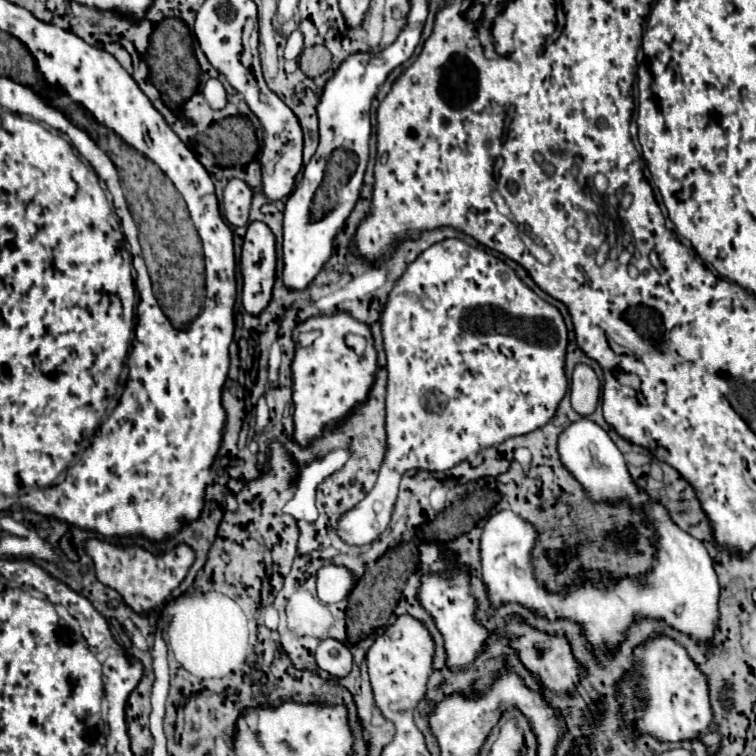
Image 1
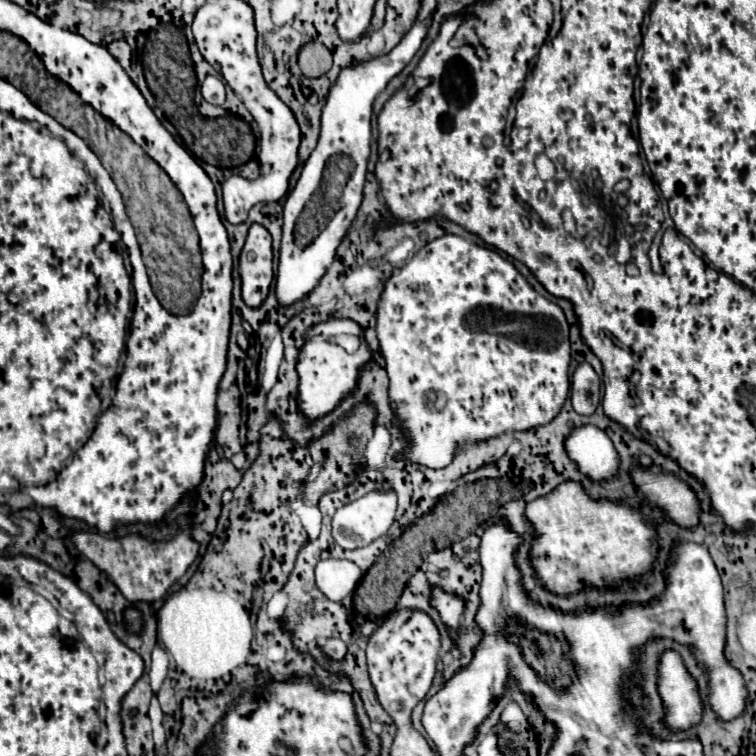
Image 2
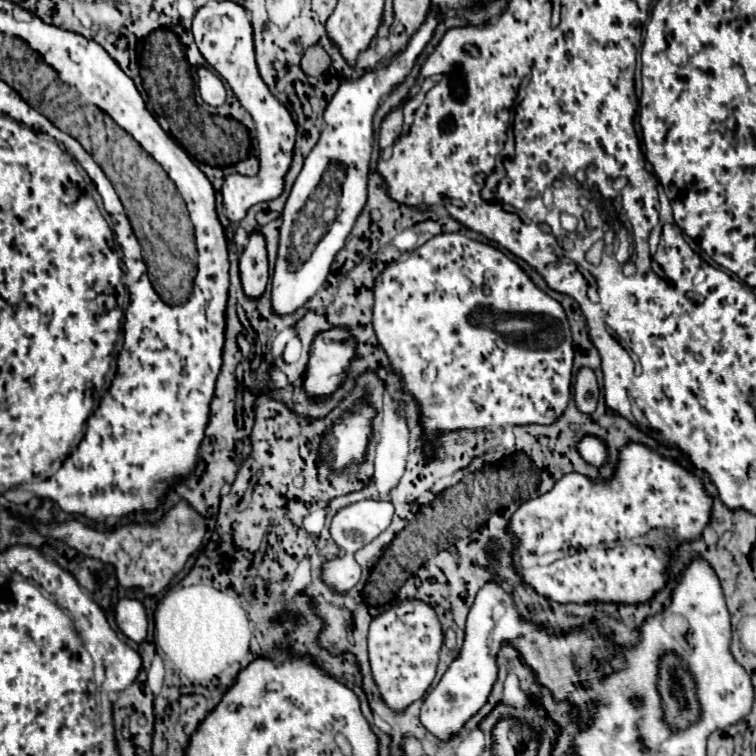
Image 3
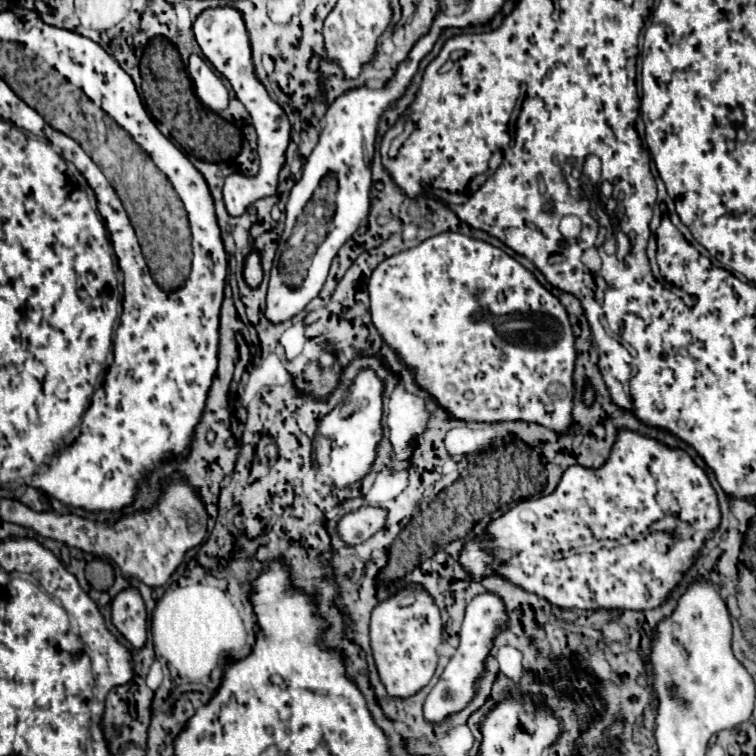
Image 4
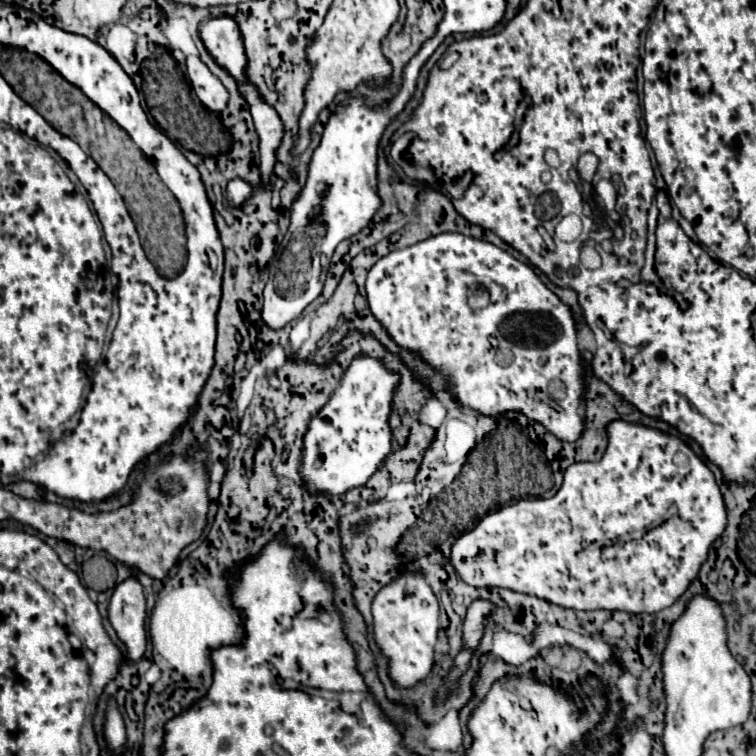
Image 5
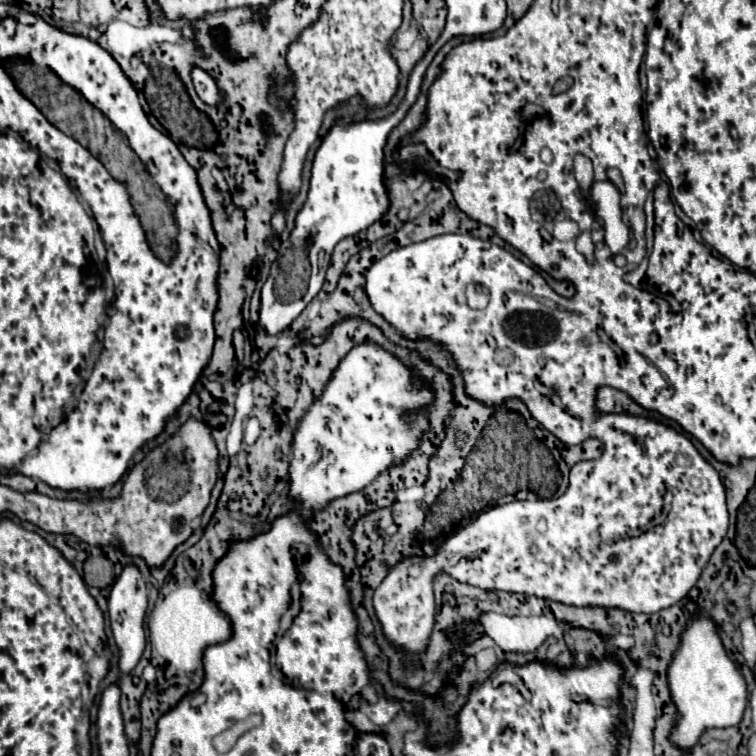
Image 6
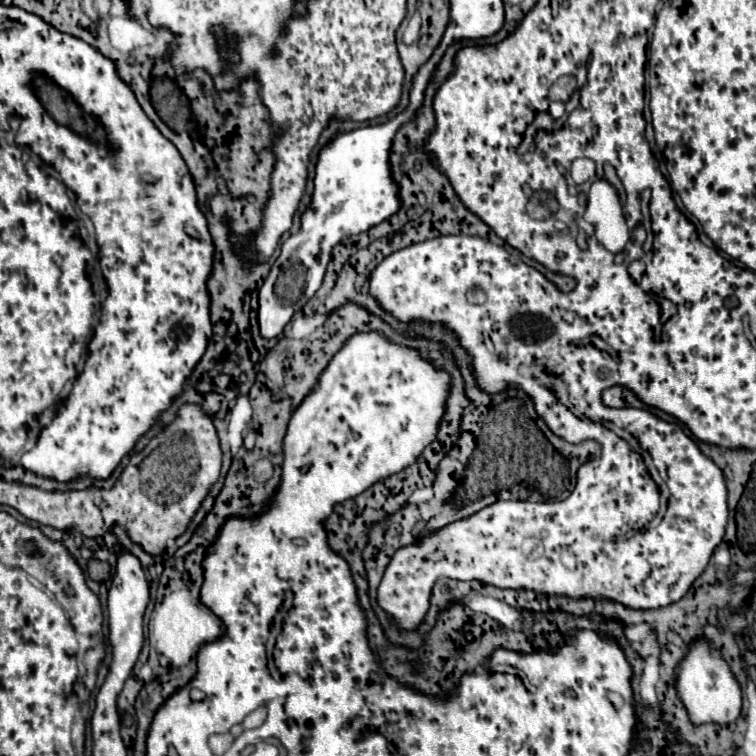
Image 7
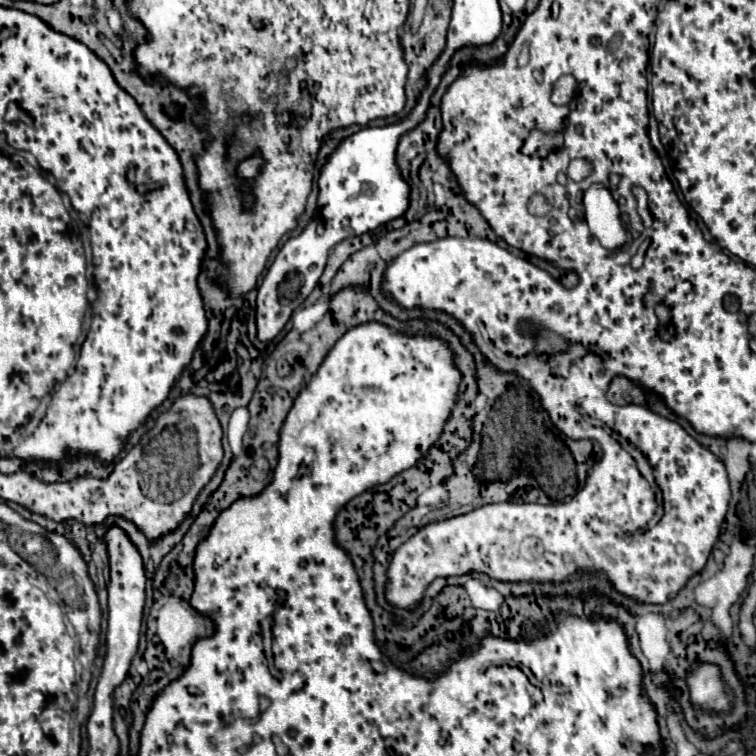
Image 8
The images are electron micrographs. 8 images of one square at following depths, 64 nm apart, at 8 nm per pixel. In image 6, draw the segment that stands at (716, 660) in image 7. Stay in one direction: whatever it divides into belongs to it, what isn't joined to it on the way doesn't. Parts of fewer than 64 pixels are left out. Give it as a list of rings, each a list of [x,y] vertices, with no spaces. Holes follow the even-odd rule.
[[[692,616],[688,620],[680,648],[676,648],[676,656],[672,656],[672,664],[668,666],[668,688],[678,710],[676,724],[670,730],[670,742],[686,754],[694,750],[706,730],[738,726],[742,722],[748,702],[746,680],[738,664],[726,654],[712,616]]]

